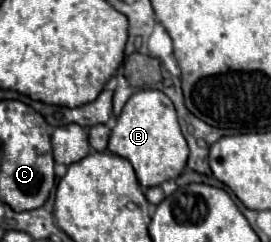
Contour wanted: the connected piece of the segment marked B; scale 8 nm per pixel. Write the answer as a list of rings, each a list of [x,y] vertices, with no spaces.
[[[143,89],[125,103],[123,113],[117,117],[117,125],[111,131],[107,151],[133,165],[143,189],[177,179],[185,171],[189,157],[189,147],[181,133],[175,107],[169,97],[157,89]]]

